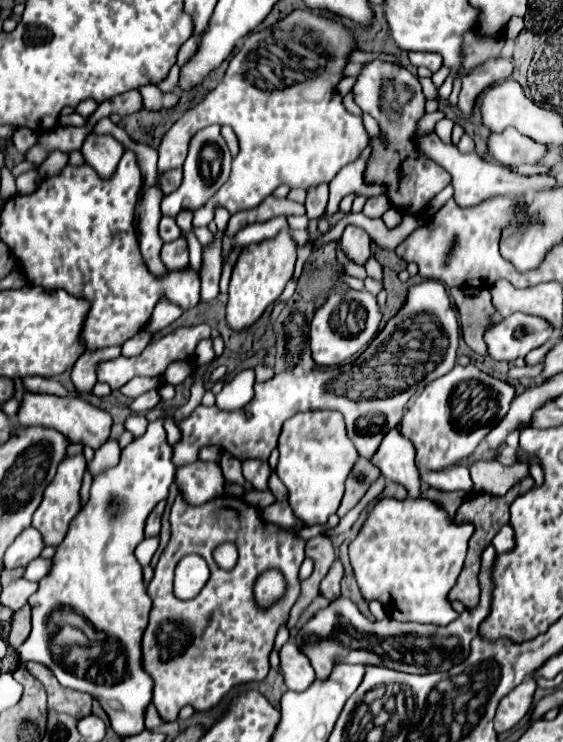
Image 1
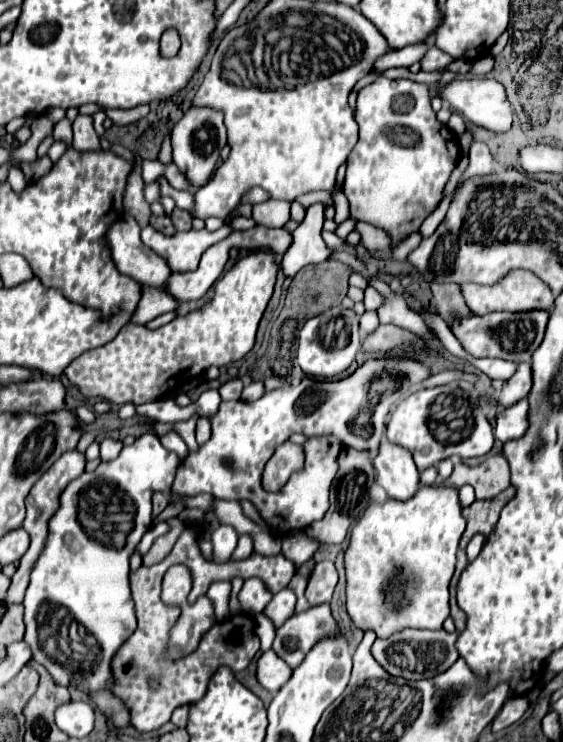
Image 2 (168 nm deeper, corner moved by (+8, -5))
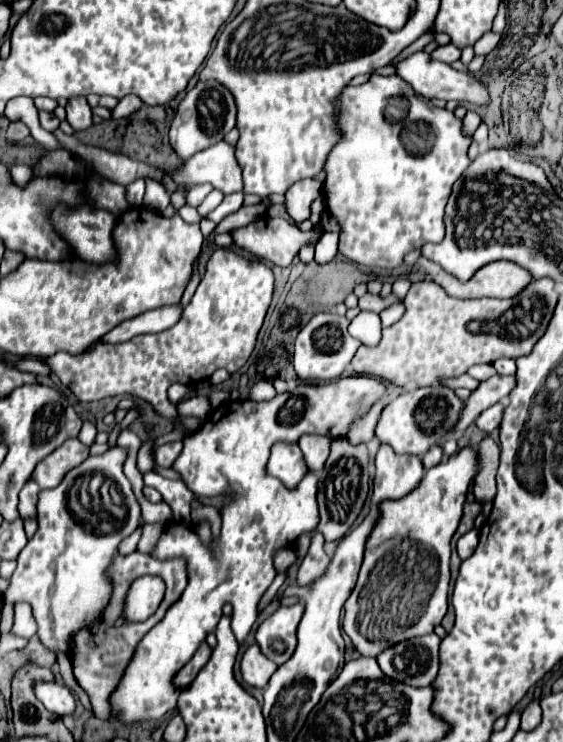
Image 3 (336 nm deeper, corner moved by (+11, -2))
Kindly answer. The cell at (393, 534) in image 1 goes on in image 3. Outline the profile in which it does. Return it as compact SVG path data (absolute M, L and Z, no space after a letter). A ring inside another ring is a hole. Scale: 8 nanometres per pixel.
M463 447L455 455L431 467L417 489L397 501L381 503L381 519L371 531L365 547L365 559L359 571L359 581L345 603L343 629L351 637L355 649L365 657L377 657L385 647L411 637L433 633L447 613L450 588L451 537L457 531L469 485L479 473L479 451Z

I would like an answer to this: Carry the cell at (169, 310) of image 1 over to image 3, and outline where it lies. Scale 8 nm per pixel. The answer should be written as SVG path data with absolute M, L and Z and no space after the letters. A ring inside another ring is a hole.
M213 189L213 191L207 195L207 199L205 199L205 201L203 201L203 203L197 207L199 215L201 215L201 217L205 217L207 213L211 213L211 211L213 211L213 209L215 209L215 207L217 207L221 201L223 201L223 197L225 197L225 195L221 195L221 191Z

